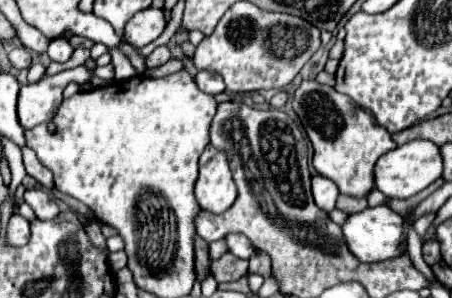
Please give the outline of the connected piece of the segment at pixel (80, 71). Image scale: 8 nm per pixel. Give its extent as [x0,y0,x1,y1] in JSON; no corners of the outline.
[18,66,114,128]

